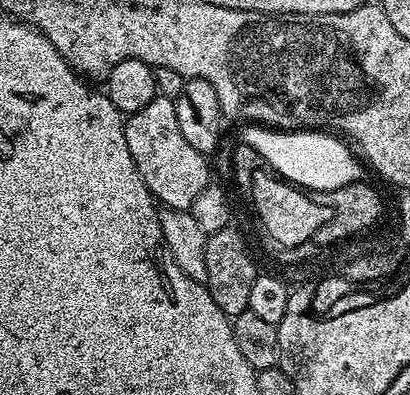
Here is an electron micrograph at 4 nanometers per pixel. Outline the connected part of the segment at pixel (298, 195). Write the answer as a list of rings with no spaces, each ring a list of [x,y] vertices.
[[[262,168],[251,176],[248,191],[267,236],[278,246],[302,246],[306,241],[309,243],[331,218],[330,207],[320,202],[317,197]]]

